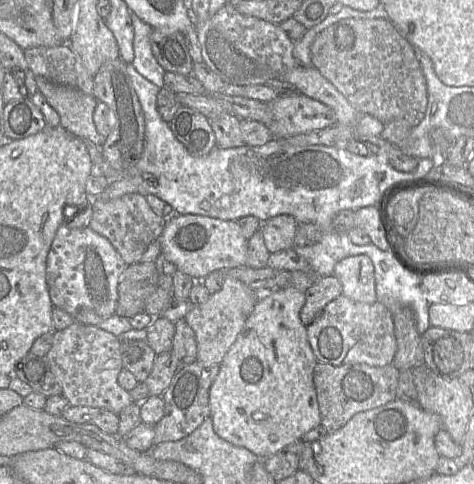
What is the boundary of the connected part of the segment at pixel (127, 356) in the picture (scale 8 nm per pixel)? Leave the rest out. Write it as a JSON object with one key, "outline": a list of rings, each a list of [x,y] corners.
{"outline":[[[121,339],[123,367],[144,383],[152,371],[157,354],[145,340]]]}

